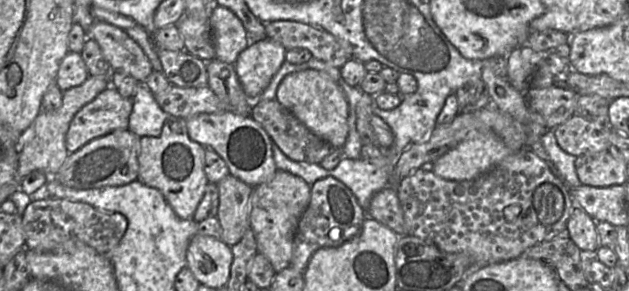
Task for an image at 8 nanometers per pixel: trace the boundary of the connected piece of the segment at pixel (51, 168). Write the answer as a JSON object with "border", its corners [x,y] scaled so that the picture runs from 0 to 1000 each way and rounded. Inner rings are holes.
{"border":[[[140,261],[126,296],[111,302],[99,323],[99,361],[89,385],[65,381],[49,433],[27,478],[32,509],[25,619],[41,608],[51,588],[62,584],[73,598],[75,622],[86,605],[105,553],[111,526],[105,512],[103,474],[118,395],[156,323],[175,296],[173,261]]]}

